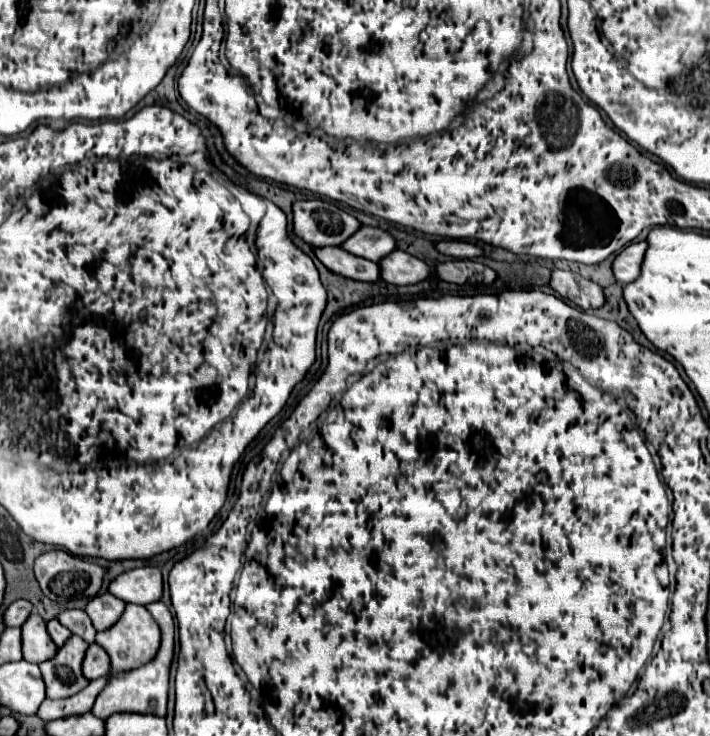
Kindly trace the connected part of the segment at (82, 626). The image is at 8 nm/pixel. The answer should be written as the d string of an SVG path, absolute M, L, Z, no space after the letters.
M66 610L58 616L58 620L68 628L72 630L76 636L84 638L86 642L94 642L94 636L96 636L96 630L88 618L88 614L84 610Z

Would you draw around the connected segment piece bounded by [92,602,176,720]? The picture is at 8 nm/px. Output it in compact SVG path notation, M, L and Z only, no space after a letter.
M154 602L146 606L150 614L158 620L160 630L162 630L162 646L158 654L154 656L152 662L138 670L130 670L126 674L118 674L116 678L110 680L110 684L100 692L100 696L94 702L92 712L98 714L98 718L106 720L108 716L116 712L136 712L136 714L154 714L154 716L166 716L168 708L168 680L170 680L170 666L174 658L174 634L176 634L176 624L174 618L164 602Z

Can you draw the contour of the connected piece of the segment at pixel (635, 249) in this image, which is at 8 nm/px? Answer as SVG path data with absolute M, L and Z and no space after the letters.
M634 242L628 248L624 248L616 260L614 260L614 276L618 278L618 282L622 282L622 286L634 282L640 276L640 266L646 254L648 242Z

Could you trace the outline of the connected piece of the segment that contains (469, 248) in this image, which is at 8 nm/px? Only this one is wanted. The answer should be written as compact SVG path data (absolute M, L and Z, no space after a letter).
M442 240L436 244L436 248L442 254L450 254L454 258L478 258L484 254L484 250L478 244L464 242L464 240Z

